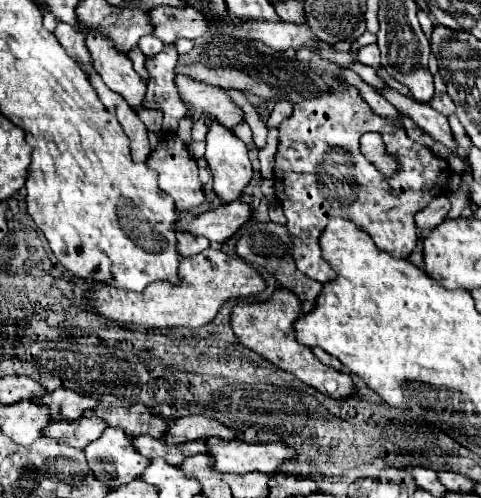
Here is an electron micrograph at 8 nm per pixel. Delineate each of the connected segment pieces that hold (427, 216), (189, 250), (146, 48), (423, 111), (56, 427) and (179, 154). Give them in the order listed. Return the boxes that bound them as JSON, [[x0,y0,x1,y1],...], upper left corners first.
[[416,195,452,229],[176,233,210,257],[138,35,164,57],[382,87,456,151],[42,417,106,449],[146,135,204,209]]

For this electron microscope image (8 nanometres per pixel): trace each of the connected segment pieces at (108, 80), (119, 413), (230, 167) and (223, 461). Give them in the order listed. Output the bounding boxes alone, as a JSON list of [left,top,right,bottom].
[[86,37,164,133],[84,403,168,439],[206,121,252,203],[206,439,294,473]]

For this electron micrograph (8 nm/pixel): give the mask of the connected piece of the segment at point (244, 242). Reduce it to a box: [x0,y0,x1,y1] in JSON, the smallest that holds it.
[234,221,322,313]

